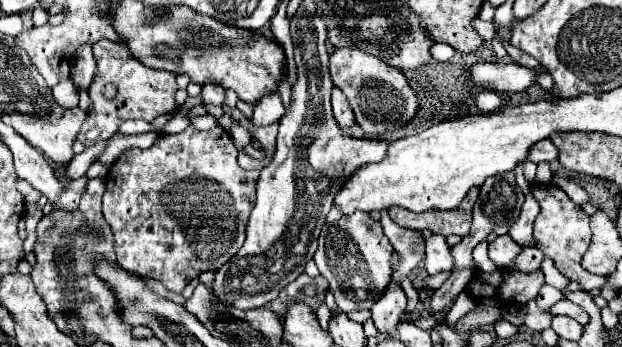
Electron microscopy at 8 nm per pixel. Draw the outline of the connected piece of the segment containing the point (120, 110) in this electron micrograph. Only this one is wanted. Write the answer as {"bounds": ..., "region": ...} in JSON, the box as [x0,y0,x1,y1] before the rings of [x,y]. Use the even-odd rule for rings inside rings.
{"bounds":[79,39,177,147],"region":[[[101,39],[93,45],[93,55],[97,61],[95,77],[89,87],[89,97],[93,101],[93,111],[87,115],[81,131],[79,131],[79,141],[89,147],[95,145],[95,141],[103,139],[107,141],[113,133],[117,133],[119,125],[127,119],[143,119],[143,121],[153,121],[159,115],[169,115],[177,109],[175,105],[175,75],[169,71],[157,71],[149,69],[143,63],[139,63],[131,51],[123,43],[113,43],[107,39]],[[105,83],[115,83],[117,85],[117,97],[113,101],[103,97],[103,87]]]}

